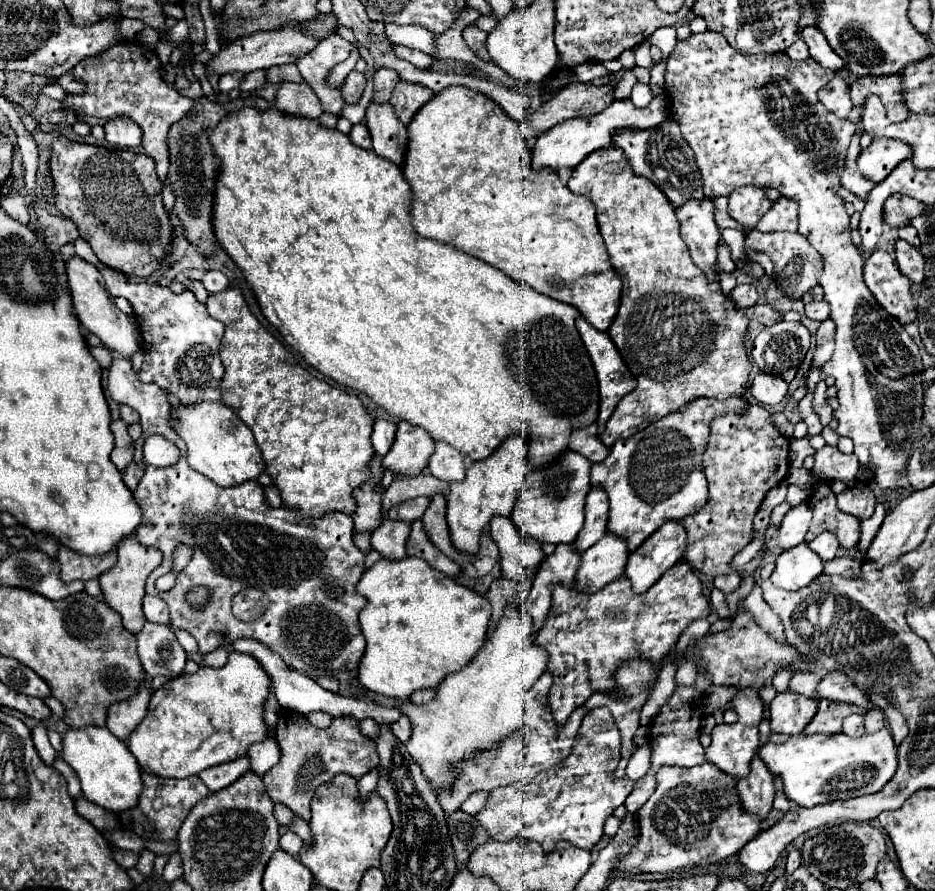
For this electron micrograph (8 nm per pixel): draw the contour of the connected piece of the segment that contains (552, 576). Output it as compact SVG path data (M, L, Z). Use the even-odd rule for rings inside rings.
M561 545L555 549L553 555L543 559L543 565L539 567L533 589L527 597L527 601L521 605L521 609L533 619L533 633L539 633L545 625L545 619L549 617L553 609L553 589L555 585L571 587L575 581L577 565L581 563L579 553L573 553L573 545Z

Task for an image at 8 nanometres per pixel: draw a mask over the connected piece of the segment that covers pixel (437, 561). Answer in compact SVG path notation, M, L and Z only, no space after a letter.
M421 521L413 523L413 531L407 541L407 555L425 559L433 569L437 569L449 577L457 577L461 573L461 567L457 563L453 563L451 559L441 555L441 551L437 551L437 547L433 547L433 543L429 543L429 537L425 535Z

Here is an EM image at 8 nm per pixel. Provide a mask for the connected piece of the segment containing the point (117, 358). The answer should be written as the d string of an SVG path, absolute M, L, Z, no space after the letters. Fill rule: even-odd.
M111 351L111 365L107 369L107 391L113 401L133 407L141 415L143 435L135 441L133 459L143 459L143 443L151 435L161 435L167 441L175 443L181 451L179 461L173 467L145 467L145 475L139 481L139 487L133 491L137 505L141 507L141 523L135 529L135 539L145 547L157 547L163 553L163 563L149 575L145 591L149 595L161 597L171 611L171 627L183 629L197 639L201 655L215 651L217 647L227 647L237 639L257 639L267 645L271 651L281 655L287 667L299 673L321 673L321 671L355 671L361 655L365 651L365 637L359 627L359 611L365 607L365 597L355 591L363 571L365 555L353 545L353 519L345 513L329 513L323 519L305 519L291 509L273 509L265 503L263 487L257 481L247 481L233 487L219 487L209 477L197 473L189 467L185 459L185 443L169 425L171 405L167 401L167 391L161 391L157 385L139 383L137 373L131 367L131 359ZM177 545L187 545L193 549L193 557L183 571L177 573L177 583L171 591L161 593L155 589L155 579L173 569L173 553ZM195 585L205 585L211 591L211 601L203 611L195 611L185 601L185 589ZM243 587L255 587L265 591L269 597L269 607L257 621L239 621L231 613L231 601Z

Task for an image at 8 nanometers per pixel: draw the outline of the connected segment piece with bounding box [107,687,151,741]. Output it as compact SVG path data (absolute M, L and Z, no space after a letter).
M141 687L141 691L137 691L135 699L129 699L129 703L117 703L113 707L109 707L107 711L107 729L121 741L125 741L133 727L137 727L137 723L141 723L141 719L145 717L145 707L149 705L149 695L151 691L147 687Z

